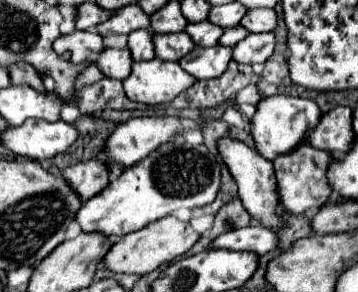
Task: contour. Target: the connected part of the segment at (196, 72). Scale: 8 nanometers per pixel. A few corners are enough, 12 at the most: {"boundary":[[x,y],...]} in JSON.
{"boundary":[[231,46],[195,48],[179,60],[197,80],[227,70]]}

